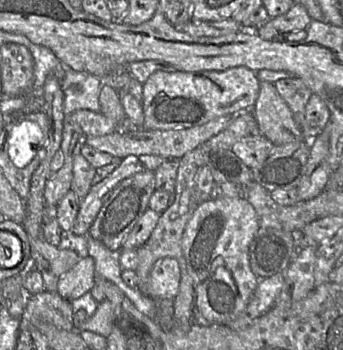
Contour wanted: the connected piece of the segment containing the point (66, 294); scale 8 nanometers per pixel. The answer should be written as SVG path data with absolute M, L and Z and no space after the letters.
M87 256L60 276L56 292L71 302L91 291L95 283L95 262L92 257Z

